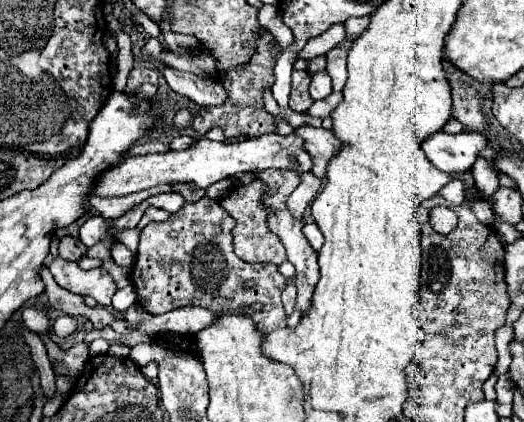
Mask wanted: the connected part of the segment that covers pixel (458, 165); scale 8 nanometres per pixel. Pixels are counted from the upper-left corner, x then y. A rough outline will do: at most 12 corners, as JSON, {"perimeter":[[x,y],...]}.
{"perimeter":[[435,132],[423,142],[429,162],[469,172],[487,140],[477,132]]}

